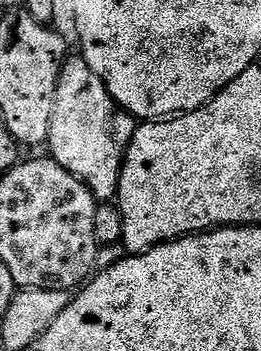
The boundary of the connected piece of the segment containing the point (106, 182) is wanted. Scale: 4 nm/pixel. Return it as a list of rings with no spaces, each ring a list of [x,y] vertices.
[[[70,56],[59,75],[55,91],[47,153],[59,163],[59,167],[67,167],[75,179],[87,186],[98,203],[109,203],[116,198],[125,148],[137,127],[133,114],[118,105],[107,91],[103,79],[87,67],[84,57]]]

